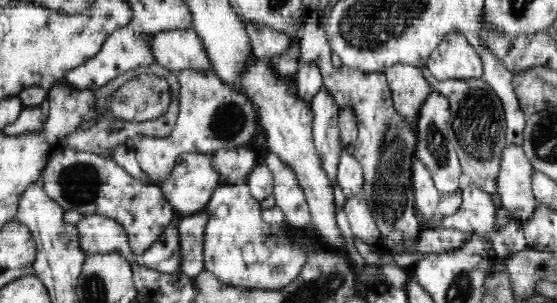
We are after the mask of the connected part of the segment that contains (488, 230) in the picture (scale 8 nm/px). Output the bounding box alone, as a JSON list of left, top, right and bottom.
[429,182,502,239]

